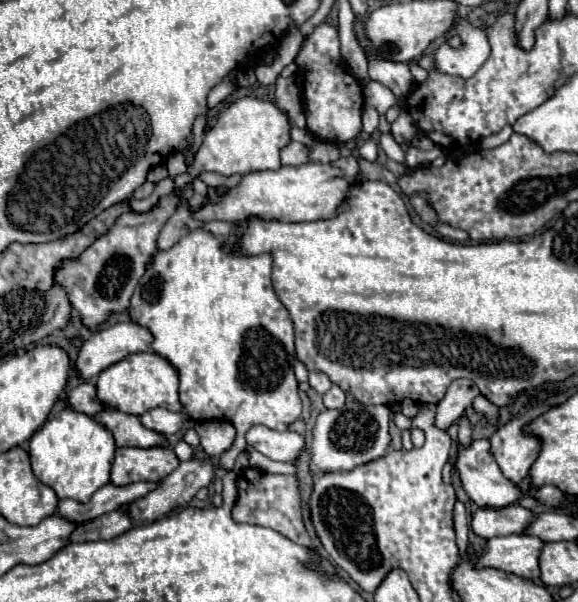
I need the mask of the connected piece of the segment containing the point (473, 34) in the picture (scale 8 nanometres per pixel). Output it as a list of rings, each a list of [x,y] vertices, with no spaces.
[[[458,20],[456,30],[452,30],[446,38],[458,34],[462,40],[462,48],[452,48],[448,42],[442,42],[434,52],[434,62],[438,70],[444,74],[456,74],[468,78],[478,72],[478,68],[486,62],[490,54],[490,44],[482,28],[472,28],[468,22]]]

